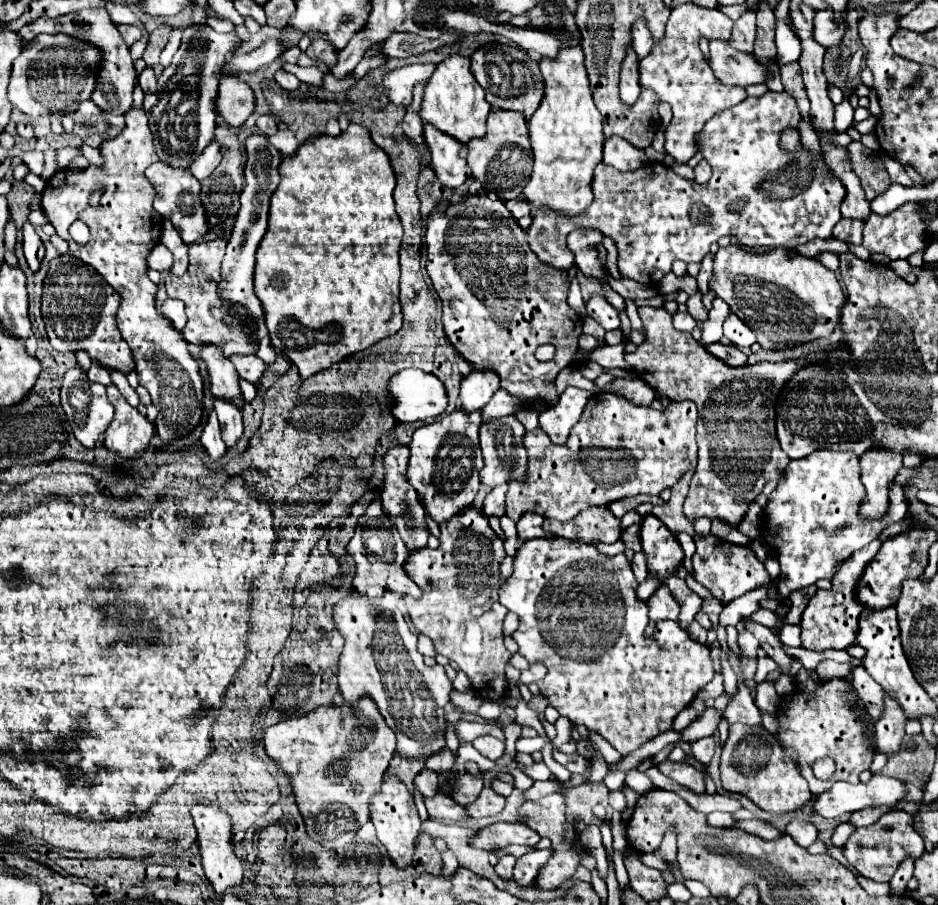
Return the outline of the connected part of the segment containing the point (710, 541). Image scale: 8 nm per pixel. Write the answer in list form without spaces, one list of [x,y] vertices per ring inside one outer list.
[[[694,534],[694,542],[696,542],[696,552],[692,556],[694,576],[720,602],[730,602],[730,600],[746,594],[746,592],[770,582],[770,576],[768,576],[764,564],[758,562],[758,558],[754,556],[754,552],[748,546],[720,542],[712,534],[708,534],[708,536]]]

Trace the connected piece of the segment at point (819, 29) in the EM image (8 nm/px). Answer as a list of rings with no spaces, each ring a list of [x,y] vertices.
[[[824,10],[816,12],[814,16],[814,40],[822,44],[824,48],[832,48],[842,40],[842,34],[846,30],[846,22],[824,22]]]

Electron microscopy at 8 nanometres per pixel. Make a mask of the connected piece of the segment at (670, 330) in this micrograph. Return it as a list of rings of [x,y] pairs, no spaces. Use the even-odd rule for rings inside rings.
[[[640,306],[638,314],[644,320],[646,340],[632,354],[626,352],[624,360],[656,392],[670,400],[692,400],[698,406],[698,466],[684,502],[684,514],[690,520],[696,516],[722,518],[736,526],[764,484],[778,480],[790,462],[776,438],[774,408],[784,382],[804,366],[844,366],[848,364],[848,350],[844,350],[844,344],[834,344],[800,360],[766,360],[732,368],[712,356],[690,332],[676,330],[668,310]]]

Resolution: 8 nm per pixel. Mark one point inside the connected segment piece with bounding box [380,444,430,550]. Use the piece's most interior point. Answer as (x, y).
(400, 500)

